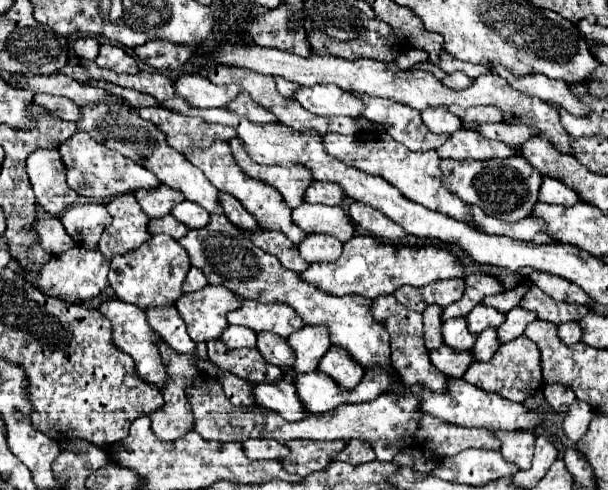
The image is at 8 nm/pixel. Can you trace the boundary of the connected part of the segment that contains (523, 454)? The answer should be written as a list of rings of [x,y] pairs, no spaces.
[[[494,432],[498,440],[502,442],[502,456],[508,462],[514,462],[520,466],[520,470],[528,470],[532,464],[532,454],[534,454],[534,440],[536,436],[532,432]]]

